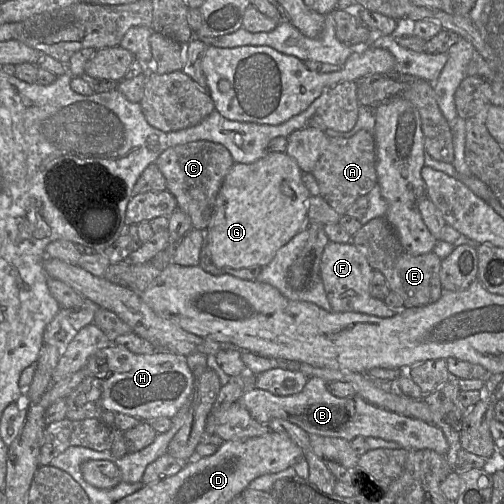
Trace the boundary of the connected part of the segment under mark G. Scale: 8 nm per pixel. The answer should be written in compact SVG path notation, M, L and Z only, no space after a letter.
M268 152L249 164L234 162L222 182L212 216L204 231L210 259L216 267L264 267L282 246L305 227L310 193L302 181L302 173L296 161L286 152Z

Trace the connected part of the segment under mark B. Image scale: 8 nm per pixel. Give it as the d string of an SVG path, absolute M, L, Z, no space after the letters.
M312 377L300 393L292 396L276 396L253 387L245 391L238 402L261 424L268 425L273 419L284 419L299 426L310 436L342 438L349 442L356 437L374 437L396 442L406 451L430 449L441 455L447 453L447 440L442 430L435 425L380 409L358 396L337 398L328 391L327 386L328 383L323 379Z

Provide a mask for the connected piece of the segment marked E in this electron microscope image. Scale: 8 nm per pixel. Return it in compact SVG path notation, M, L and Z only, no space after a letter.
M385 217L373 218L362 225L352 236L351 243L363 252L373 270L378 270L385 276L390 291L400 297L404 308L425 306L441 297L441 259L432 251L418 256L409 254Z

